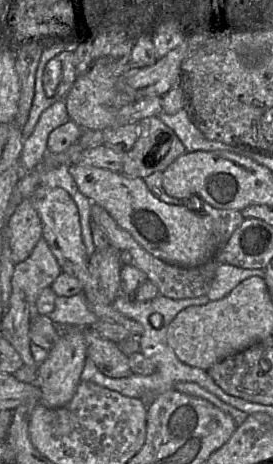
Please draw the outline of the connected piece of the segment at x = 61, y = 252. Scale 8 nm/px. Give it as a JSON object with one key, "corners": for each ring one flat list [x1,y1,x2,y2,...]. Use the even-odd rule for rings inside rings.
{"corners":[[39,185,30,196,30,199,31,199,32,206,37,211,41,219,42,229,43,229,42,237,48,243,52,253,54,254,54,256,57,259,58,264,60,265,62,272,72,277,77,278,81,282,82,292,85,294,91,310,96,314,99,320,111,321,116,324,119,324,123,326,124,328,126,328,131,333,132,336,138,337,138,340,139,340,139,336,143,332,142,326,138,322,128,319,124,317,123,315,121,315,119,312,117,312,113,308,113,304,103,303,104,296,100,291,99,280,97,277,95,277,92,274,90,270,89,256,86,253,86,248,82,239,82,228,80,224,80,216,79,216,78,207,76,203,74,202,74,200,69,195,69,193,61,187,52,188,52,187]]}

